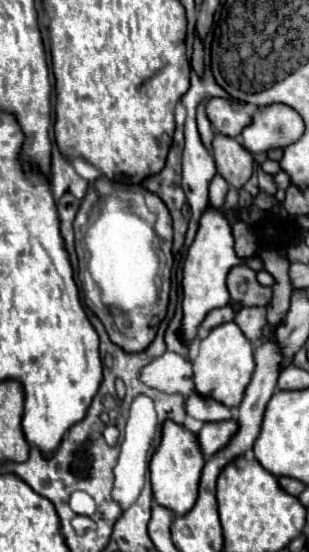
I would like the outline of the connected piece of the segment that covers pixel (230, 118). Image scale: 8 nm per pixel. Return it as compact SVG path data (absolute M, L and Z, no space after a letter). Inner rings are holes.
M212 97L206 107L206 113L214 129L228 137L238 137L242 129L250 123L250 115L244 111L244 107L238 101L230 99Z

